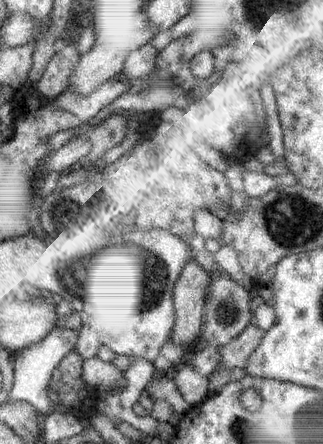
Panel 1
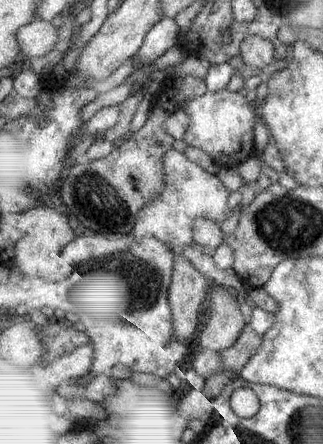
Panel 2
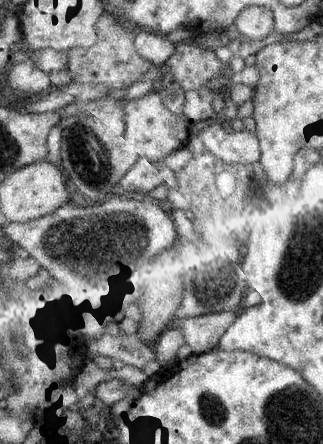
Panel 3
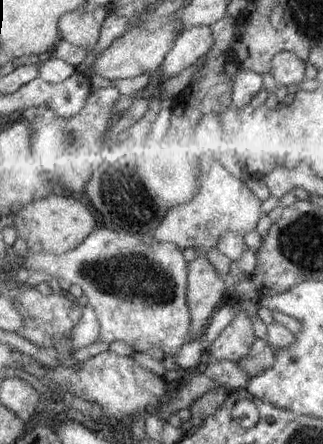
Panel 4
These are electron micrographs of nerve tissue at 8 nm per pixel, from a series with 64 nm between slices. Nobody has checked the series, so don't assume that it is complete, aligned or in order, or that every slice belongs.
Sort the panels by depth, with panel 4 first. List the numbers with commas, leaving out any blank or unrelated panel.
4, 2, 1, 3

